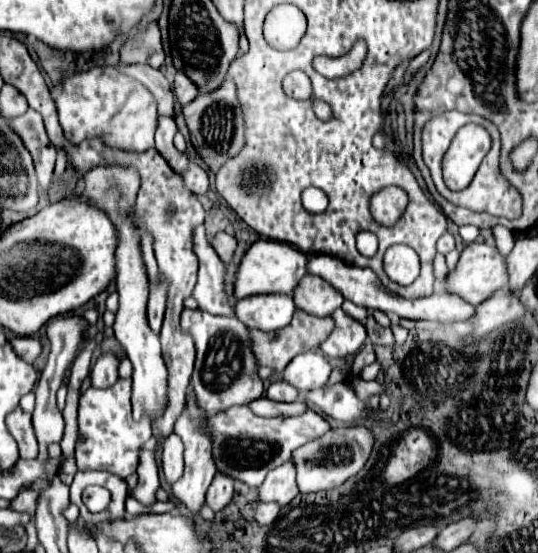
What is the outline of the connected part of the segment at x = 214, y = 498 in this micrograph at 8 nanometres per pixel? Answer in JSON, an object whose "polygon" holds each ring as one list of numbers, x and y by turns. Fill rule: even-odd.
{"polygon":[[216,474,208,492,206,492,206,504,218,512,222,510,230,500,232,500,232,494,234,494,234,488,232,488,234,480,232,478,226,478,224,474]]}

